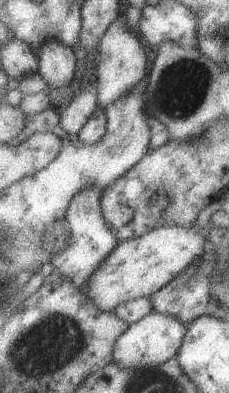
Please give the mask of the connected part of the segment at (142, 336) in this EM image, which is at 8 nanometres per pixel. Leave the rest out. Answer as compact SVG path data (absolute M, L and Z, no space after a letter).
M155 311L139 323L133 324L131 329L119 338L114 351L114 361L130 370L143 366L163 365L180 354L188 327L188 324L176 317Z

